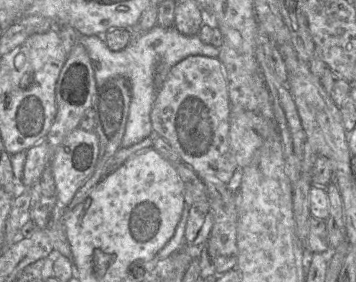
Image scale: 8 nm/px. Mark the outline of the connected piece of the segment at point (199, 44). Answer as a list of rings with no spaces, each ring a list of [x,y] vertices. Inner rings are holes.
[[[157,24],[147,32],[136,33],[121,51],[110,50],[104,39],[103,43],[91,41],[90,51],[97,87],[116,76],[125,77],[131,85],[131,101],[121,147],[130,147],[151,135],[153,131],[151,111],[157,95],[157,85],[158,83],[162,85],[171,67],[190,55],[203,55],[211,58],[219,55],[219,49],[211,43],[203,43],[198,34],[186,36],[174,26],[163,28]]]

